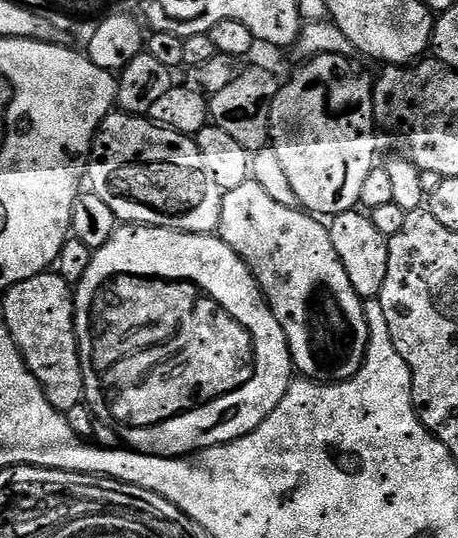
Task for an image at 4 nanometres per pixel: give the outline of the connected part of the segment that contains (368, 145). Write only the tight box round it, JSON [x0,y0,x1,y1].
[270,53,376,219]

